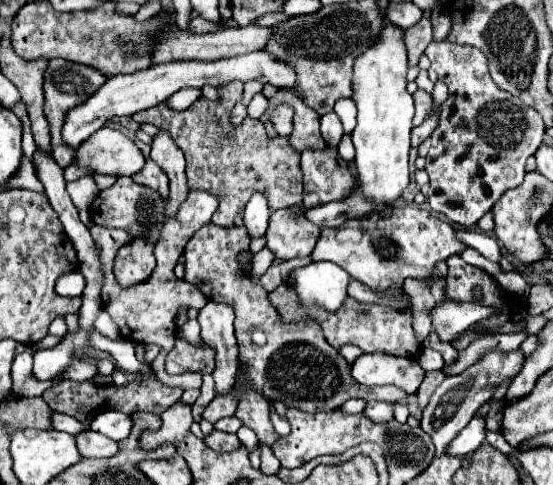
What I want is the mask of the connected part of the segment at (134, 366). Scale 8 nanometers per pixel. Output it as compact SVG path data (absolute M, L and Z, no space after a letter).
M97 333L97 349L101 351L109 351L115 359L117 359L117 365L127 371L127 373L147 373L147 375L153 374L149 365L137 361L135 357L135 347L129 339L121 339L121 341L111 341L107 337L103 337L101 333Z

